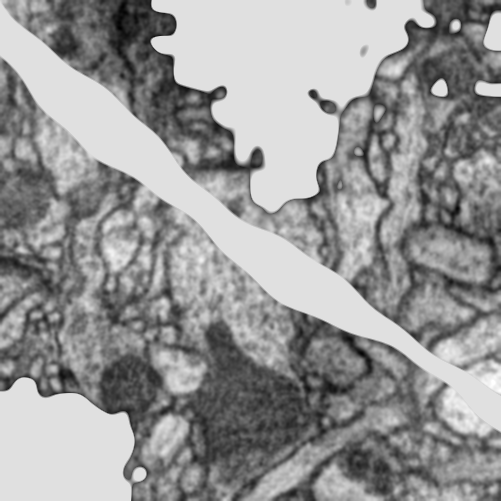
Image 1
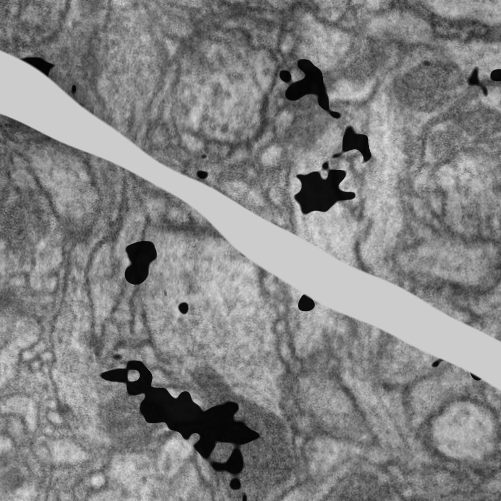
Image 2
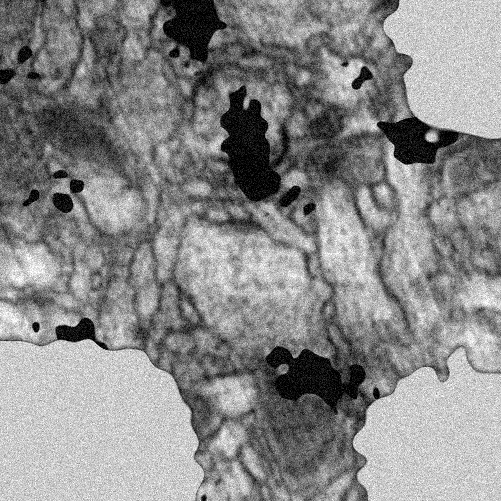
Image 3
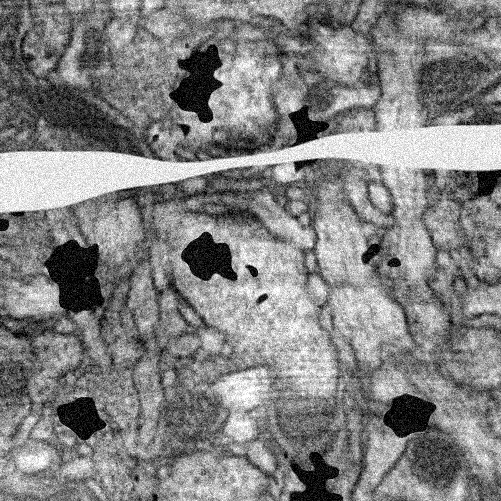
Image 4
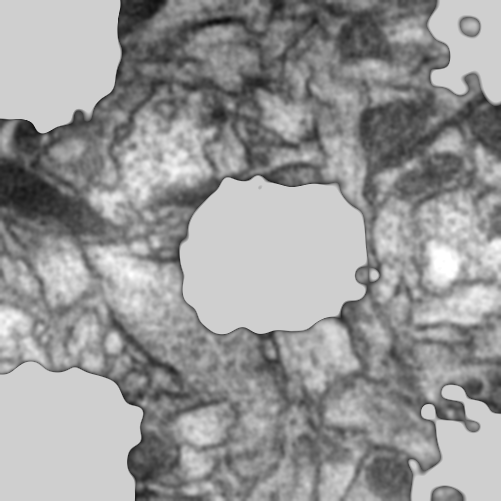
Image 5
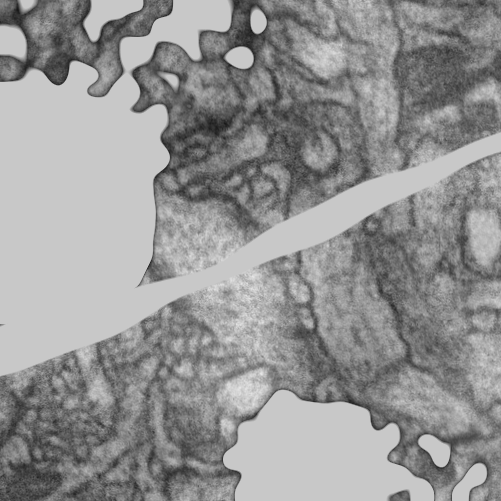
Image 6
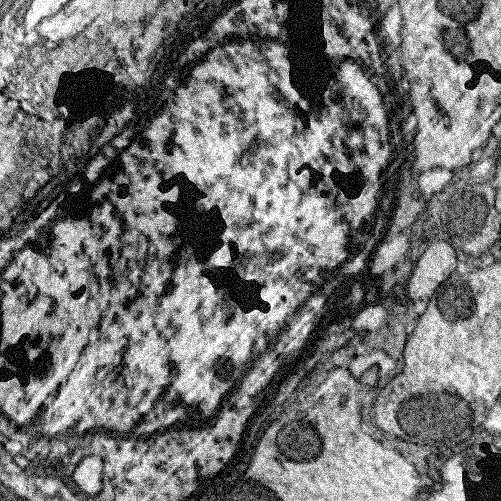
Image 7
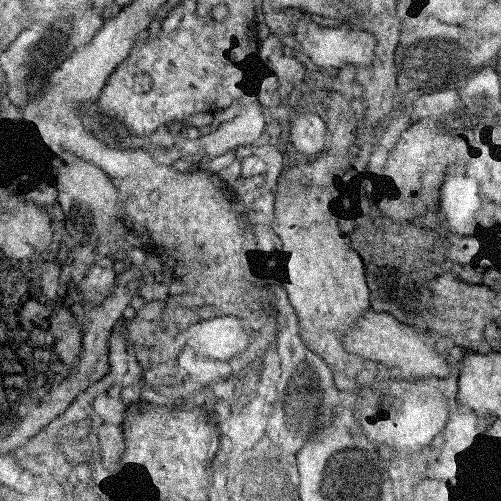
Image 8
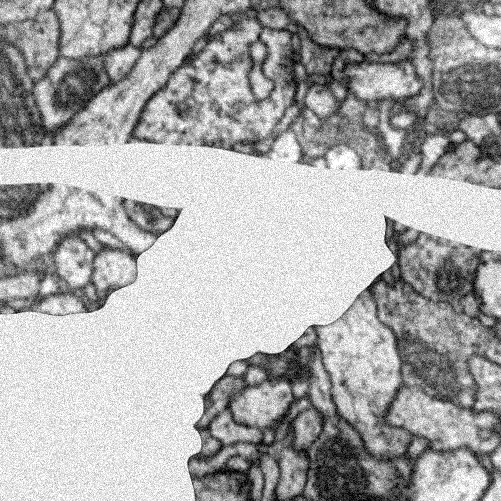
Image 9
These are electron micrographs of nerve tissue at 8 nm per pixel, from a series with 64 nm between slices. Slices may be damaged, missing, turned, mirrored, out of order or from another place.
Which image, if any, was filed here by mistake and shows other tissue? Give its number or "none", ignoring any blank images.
7

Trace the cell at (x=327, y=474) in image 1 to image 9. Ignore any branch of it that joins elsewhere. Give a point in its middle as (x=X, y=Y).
(x=445, y=484)

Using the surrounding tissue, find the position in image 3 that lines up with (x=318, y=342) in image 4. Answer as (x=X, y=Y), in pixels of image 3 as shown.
(x=316, y=343)

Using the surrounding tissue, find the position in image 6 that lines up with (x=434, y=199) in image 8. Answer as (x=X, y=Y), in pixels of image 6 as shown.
(x=459, y=236)

